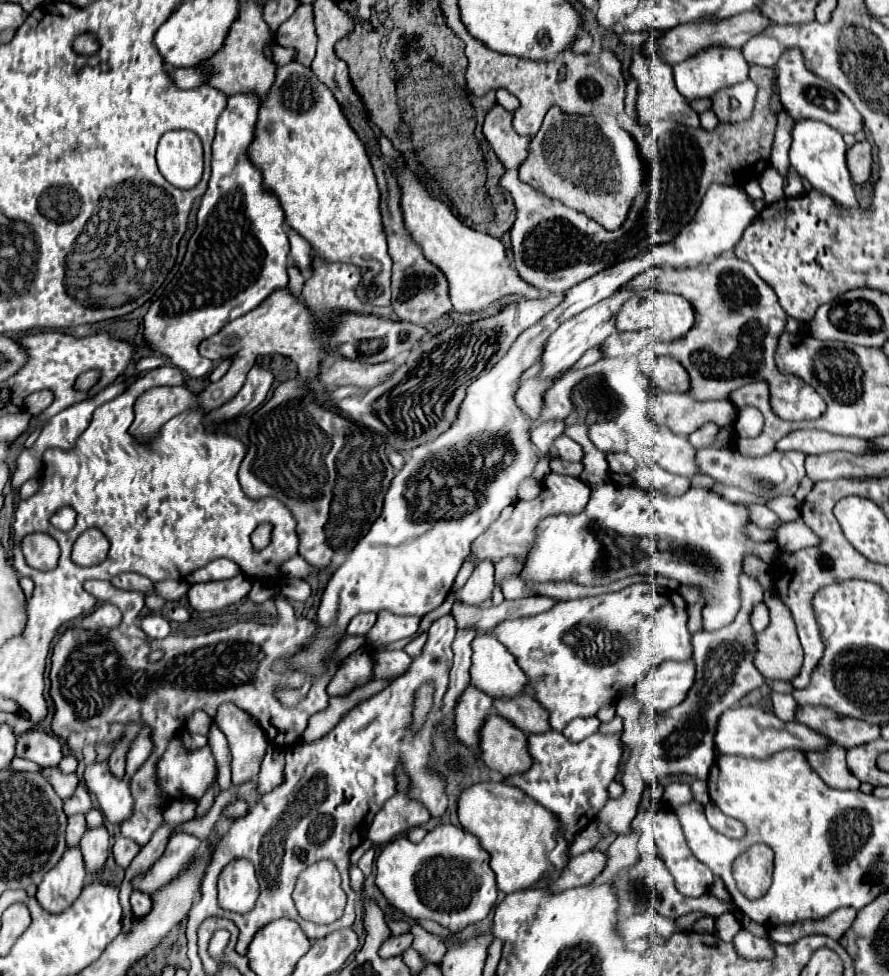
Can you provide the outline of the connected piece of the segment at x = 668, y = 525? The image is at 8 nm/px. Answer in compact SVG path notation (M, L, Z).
M602 481L598 485L592 487L592 495L586 505L586 509L578 515L552 515L552 517L546 517L540 521L538 525L538 539L536 539L536 545L532 547L530 555L528 555L528 561L524 565L524 571L522 571L522 577L526 581L576 581L576 583L582 583L582 585L608 585L610 581L616 581L616 579L622 579L622 577L630 577L630 575L638 575L638 573L658 573L662 577L668 577L668 579L676 579L680 585L688 585L688 587L696 587L700 591L700 597L706 601L706 605L702 607L702 617L704 617L704 629L706 631L714 631L714 629L720 629L728 623L734 621L738 609L740 609L740 583L738 583L738 577L742 573L742 563L744 563L744 557L748 555L754 555L766 563L774 563L776 557L780 555L780 547L776 545L776 539L772 541L764 541L764 543L756 543L748 537L746 533L746 527L750 525L750 513L744 505L740 503L730 503L726 501L724 497L720 497L718 493L714 493L712 489L706 489L706 487L690 487L682 497L670 497L670 495L664 495L664 493L658 493L658 491L644 491L640 487L620 487L612 481Z

